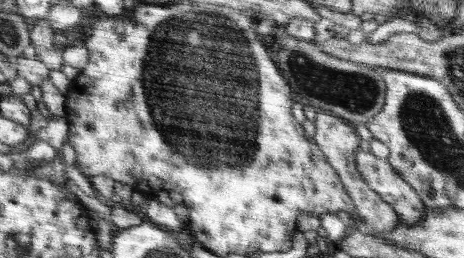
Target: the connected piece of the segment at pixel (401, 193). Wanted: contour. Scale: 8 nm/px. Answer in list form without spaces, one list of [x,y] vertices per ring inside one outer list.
[[[361,148],[356,149],[354,161],[358,173],[367,185],[392,206],[400,221],[407,225],[415,225],[421,221],[426,213],[425,204],[388,162],[376,158],[370,152],[364,152]]]

